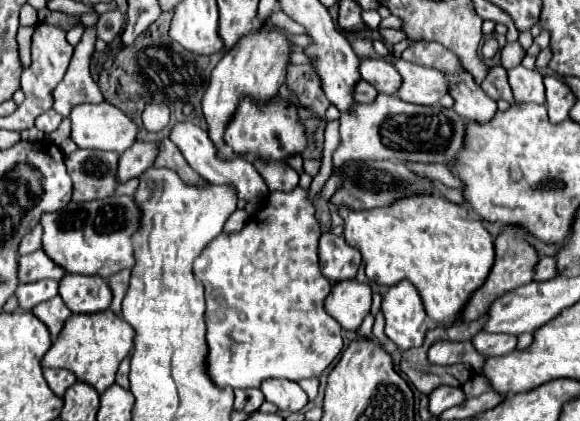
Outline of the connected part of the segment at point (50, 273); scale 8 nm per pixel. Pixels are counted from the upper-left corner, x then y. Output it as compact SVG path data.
M36 250L28 256L18 258L18 282L20 284L44 280L44 278L60 280L62 276L64 272L60 272L60 268L56 268L56 264L52 264L52 260L48 260L48 256L44 256L42 250Z

